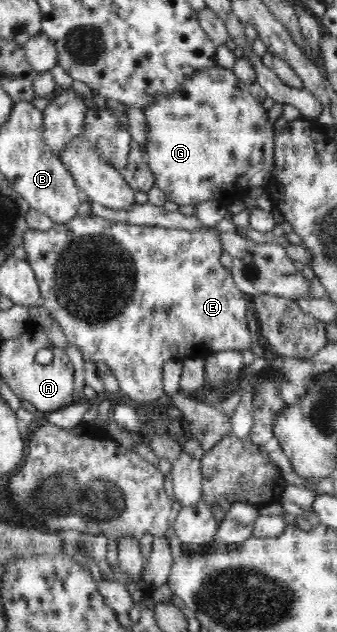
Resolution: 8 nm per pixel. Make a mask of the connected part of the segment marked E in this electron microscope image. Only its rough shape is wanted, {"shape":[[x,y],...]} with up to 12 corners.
{"shape":[[217,227],[25,229],[47,316],[139,403],[256,338]]}

